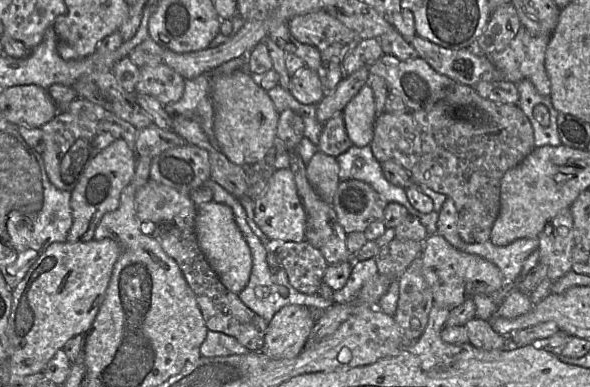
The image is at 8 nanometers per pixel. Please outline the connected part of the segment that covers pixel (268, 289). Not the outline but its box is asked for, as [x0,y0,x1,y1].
[202,179,334,323]

